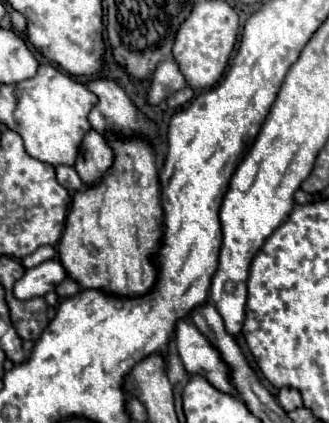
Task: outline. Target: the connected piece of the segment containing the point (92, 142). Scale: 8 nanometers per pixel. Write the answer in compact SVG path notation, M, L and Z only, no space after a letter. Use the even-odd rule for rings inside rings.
M94 129L88 131L82 141L78 161L74 165L74 169L78 171L78 175L86 183L86 187L96 185L106 175L106 171L110 169L112 163L114 163L114 153L112 153L110 145L106 143L106 139L100 133L96 133Z

